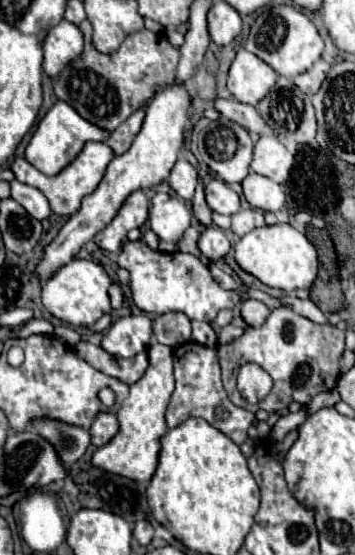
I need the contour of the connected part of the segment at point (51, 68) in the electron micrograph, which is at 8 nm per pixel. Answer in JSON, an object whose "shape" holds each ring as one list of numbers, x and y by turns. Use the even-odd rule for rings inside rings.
{"shape":[[62,20,44,38,44,72,54,80,62,68,82,56,84,40,78,26]]}

